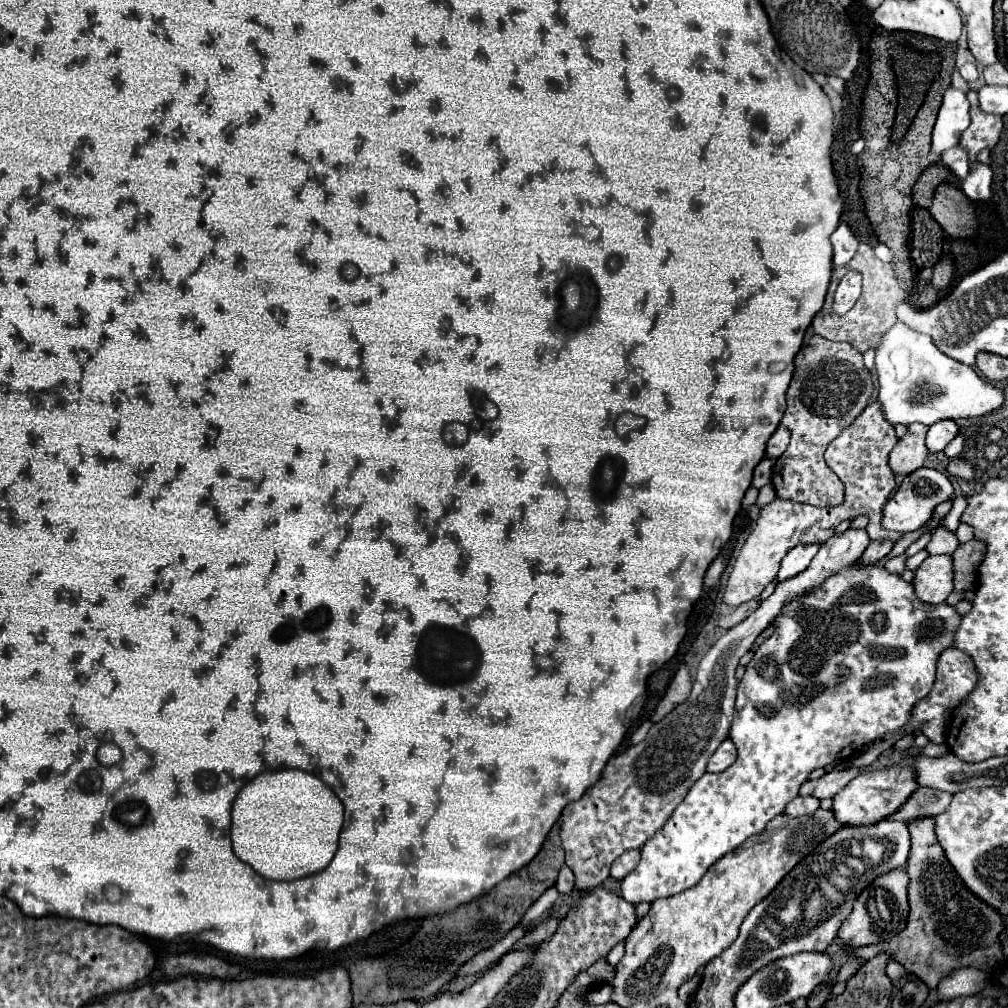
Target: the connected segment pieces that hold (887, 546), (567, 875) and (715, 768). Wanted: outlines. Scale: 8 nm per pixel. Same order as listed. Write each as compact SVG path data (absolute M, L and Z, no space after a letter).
M874 540L874 542L870 542L870 546L866 548L866 552L862 554L860 562L862 562L864 566L876 564L876 562L882 560L890 550L892 550L892 542L878 542L878 540Z
M562 866L558 880L556 880L556 888L560 894L570 894L574 890L574 874L568 866Z
M724 740L720 744L720 748L712 754L712 758L708 760L708 772L724 772L728 766L734 764L738 752L736 752L736 746L732 744L732 740Z

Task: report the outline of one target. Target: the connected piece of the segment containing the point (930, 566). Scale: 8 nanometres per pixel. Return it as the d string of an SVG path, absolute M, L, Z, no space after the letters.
M928 556L914 572L914 588L920 600L940 604L954 590L954 562L952 556Z

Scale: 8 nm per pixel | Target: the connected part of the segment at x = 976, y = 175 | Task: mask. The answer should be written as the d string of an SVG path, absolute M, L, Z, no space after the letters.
M978 164L978 168L968 174L968 180L962 184L962 190L964 190L964 194L970 200L990 202L992 200L990 184L992 184L992 170L990 170L990 166Z

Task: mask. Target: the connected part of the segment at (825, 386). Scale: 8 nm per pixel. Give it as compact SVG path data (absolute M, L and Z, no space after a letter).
M814 334L808 340L808 346L804 346L796 354L794 366L796 366L796 370L794 370L790 388L786 392L786 404L788 404L788 408L784 412L784 418L782 418L782 424L790 430L792 438L790 438L790 444L788 444L786 452L774 464L772 486L776 488L776 494L782 500L804 502L804 504L812 504L812 506L836 506L836 504L842 504L842 500L844 500L844 484L826 466L824 452L826 452L826 446L844 428L848 428L854 422L854 418L868 406L868 402L872 398L872 392L874 392L872 376L870 376L868 368L864 366L862 354L852 344L826 340L826 338L818 336L818 334Z

